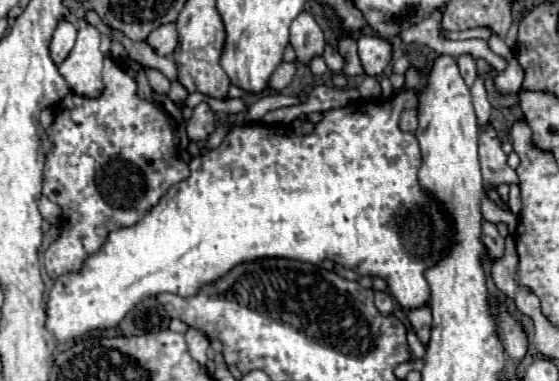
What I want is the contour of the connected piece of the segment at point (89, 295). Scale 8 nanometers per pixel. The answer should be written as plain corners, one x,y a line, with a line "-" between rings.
402,91
398,95
394,95
390,101
366,101
366,99
358,99
342,109
330,109
324,113
322,121
316,125
316,129
310,135
292,135
290,137
290,129
288,127
266,127
266,125
242,125
242,127
234,127
226,139
216,147
210,149
198,157
194,157
190,161
190,177
176,183
174,187
170,187
170,191
160,199
160,203
156,207
152,207
144,219
140,219
138,223
130,225
130,227
120,227
116,231
112,231
106,239
106,243
100,247
100,251
88,255
82,263
82,269
78,273
66,273
60,275
54,285
52,291
48,295
48,305
46,305
46,329
54,335
54,339
58,343
66,343
70,339
78,339
90,331
104,331
104,329
114,329
120,325
120,321
142,301
150,299
150,297
158,297
160,293
176,293
182,297
192,297
198,295
202,287
222,279
230,269
234,269
236,265
242,263
252,263
256,259
268,259
268,257
278,257
278,259
296,259
302,263
312,263
318,265
324,259
330,259
342,267
348,267
352,271
358,271
360,275
378,275
388,283
390,293
398,299
398,303
404,309
414,309
414,307
422,307
426,305
428,297
430,297
430,289
428,283
424,279
424,269
432,267
440,255
442,249
446,249
450,245
450,235
452,229
444,217
444,213
440,213
438,203
420,189
418,185
418,169
422,163
420,157
420,149
418,149
418,141
414,137
414,133
404,133
398,127
398,117
404,109
412,109
418,105
418,97
414,91

